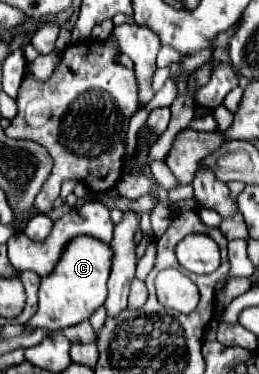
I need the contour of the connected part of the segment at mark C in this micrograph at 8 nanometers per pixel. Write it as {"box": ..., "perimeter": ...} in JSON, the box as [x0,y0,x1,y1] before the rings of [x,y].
{"box":[26,236,112,332],"perimeter":[[[76,236],[74,240],[70,240],[64,248],[64,256],[60,256],[60,262],[56,264],[56,268],[48,274],[42,276],[42,284],[40,284],[40,306],[38,312],[26,322],[26,328],[48,328],[52,332],[56,330],[64,330],[68,326],[74,326],[86,318],[92,316],[92,312],[104,304],[106,300],[106,282],[110,276],[110,266],[112,266],[112,250],[108,244],[92,238],[92,236]]]}

